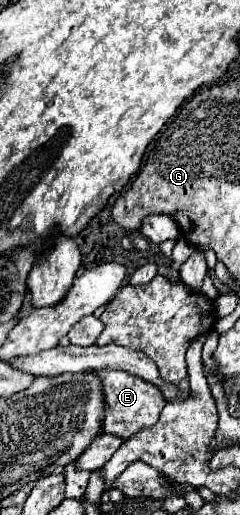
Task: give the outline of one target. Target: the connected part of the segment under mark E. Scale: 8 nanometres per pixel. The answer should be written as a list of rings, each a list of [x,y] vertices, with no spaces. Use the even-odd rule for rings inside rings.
[[[105,368],[101,372],[95,370],[95,374],[99,376],[99,380],[103,384],[103,394],[105,394],[105,404],[107,404],[101,432],[127,440],[135,432],[139,432],[143,428],[151,428],[159,420],[159,414],[167,402],[157,386],[145,384],[145,380],[141,380],[139,376],[133,376],[133,374],[121,372],[121,370],[107,370]]]

